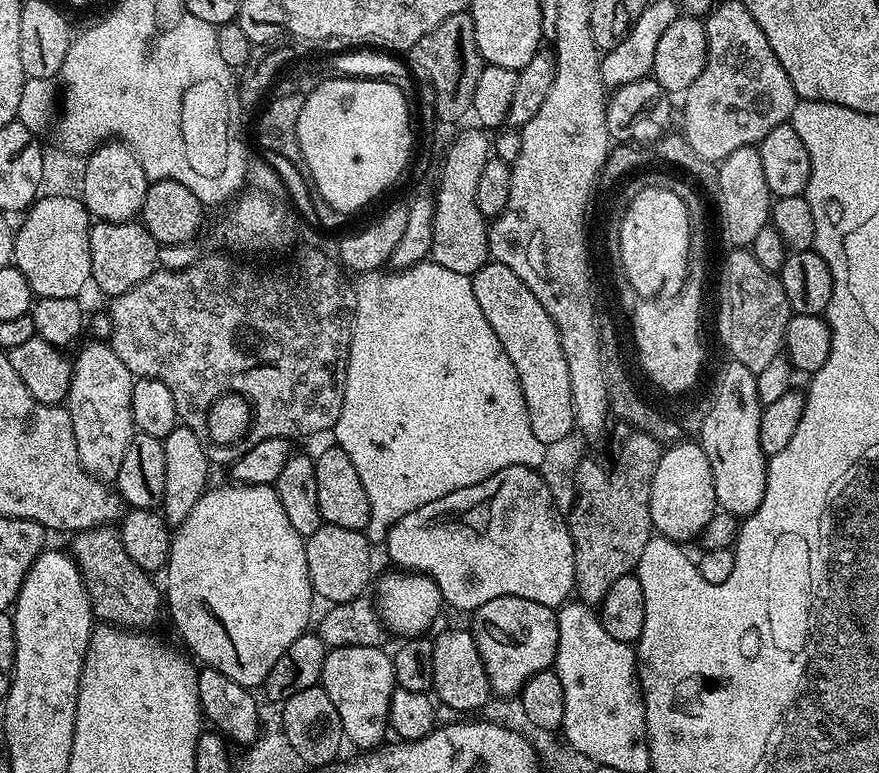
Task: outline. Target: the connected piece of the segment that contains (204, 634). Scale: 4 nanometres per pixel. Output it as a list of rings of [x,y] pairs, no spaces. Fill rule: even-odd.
[[[228,482],[225,488],[209,487],[199,502],[190,510],[188,517],[178,525],[172,538],[172,548],[168,551],[168,562],[166,573],[168,572],[168,592],[166,588],[166,608],[172,611],[172,620],[176,623],[176,628],[180,631],[182,639],[188,643],[187,651],[201,665],[217,668],[226,678],[241,684],[243,688],[256,690],[263,685],[264,680],[270,674],[274,662],[286,654],[286,650],[299,636],[305,635],[309,631],[308,619],[312,616],[312,600],[314,593],[312,583],[308,577],[308,567],[306,566],[306,550],[304,545],[305,537],[290,526],[290,518],[286,518],[286,510],[282,510],[282,502],[278,498],[275,487],[256,484],[244,484]]]

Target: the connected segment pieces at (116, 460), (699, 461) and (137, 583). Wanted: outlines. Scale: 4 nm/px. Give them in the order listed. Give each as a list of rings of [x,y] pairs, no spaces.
[[[111,343],[88,344],[74,356],[66,407],[72,416],[74,438],[84,469],[105,482],[115,481],[122,458],[126,458],[126,450],[137,433],[132,413],[133,383],[132,372],[114,354]]]
[[[673,443],[661,451],[650,486],[652,527],[659,535],[677,542],[692,540],[695,536],[697,539],[718,508],[714,494],[714,478],[706,454],[699,443],[682,443]]]
[[[101,526],[98,528],[88,528],[84,532],[77,532],[71,537],[72,548],[70,547],[70,555],[73,560],[76,561],[76,564],[80,568],[80,573],[84,579],[84,585],[88,588],[88,596],[92,600],[92,611],[94,613],[95,619],[97,621],[103,622],[108,626],[115,626],[125,630],[148,630],[144,628],[152,628],[160,620],[160,608],[162,612],[162,592],[156,589],[156,584],[149,573],[142,570],[142,566],[138,566],[138,562],[134,562],[134,558],[130,558],[130,554],[126,554],[126,546],[122,546],[122,538],[120,537],[119,531],[112,526]]]

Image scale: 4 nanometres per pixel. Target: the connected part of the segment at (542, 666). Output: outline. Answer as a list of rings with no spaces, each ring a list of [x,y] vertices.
[[[503,596],[476,609],[471,620],[472,637],[476,639],[482,662],[486,666],[488,681],[497,697],[515,697],[531,676],[547,672],[555,665],[558,626],[553,609],[526,598]]]

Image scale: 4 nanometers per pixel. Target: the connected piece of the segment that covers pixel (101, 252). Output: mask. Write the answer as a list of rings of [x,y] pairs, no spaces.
[[[102,220],[93,223],[90,230],[90,270],[91,283],[97,284],[108,298],[121,296],[126,290],[138,286],[150,274],[158,271],[161,245],[144,228],[143,223],[136,220],[110,222]]]

